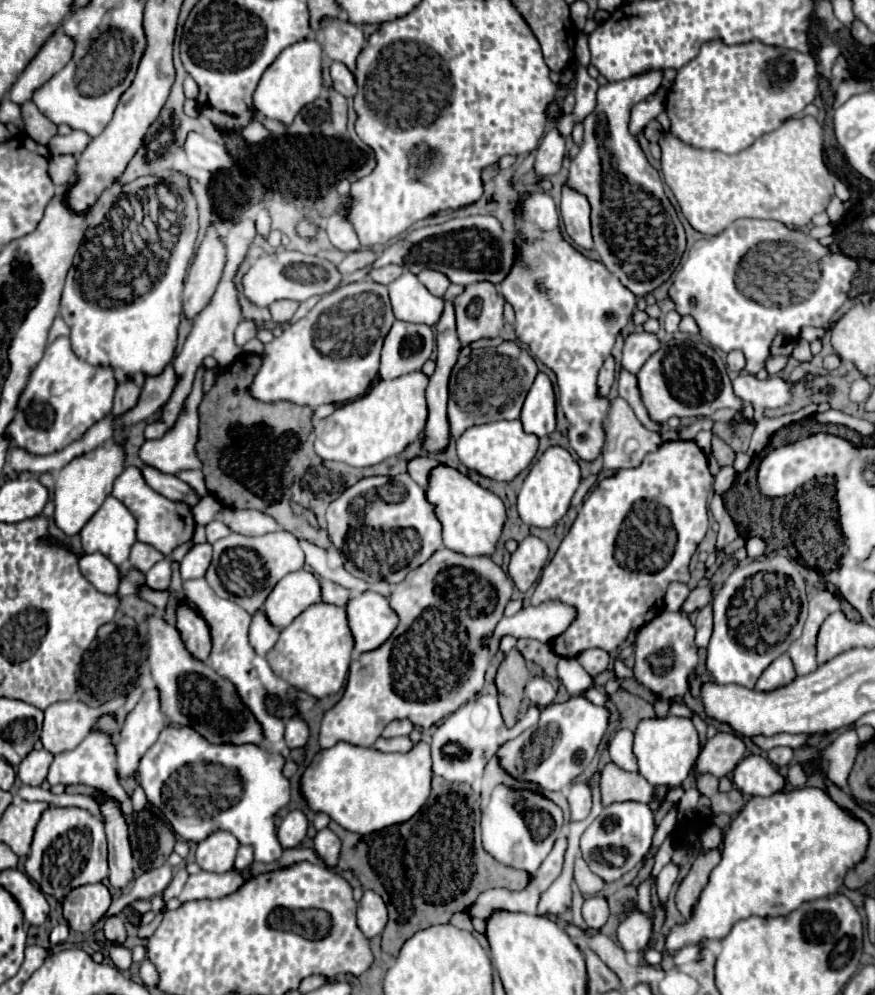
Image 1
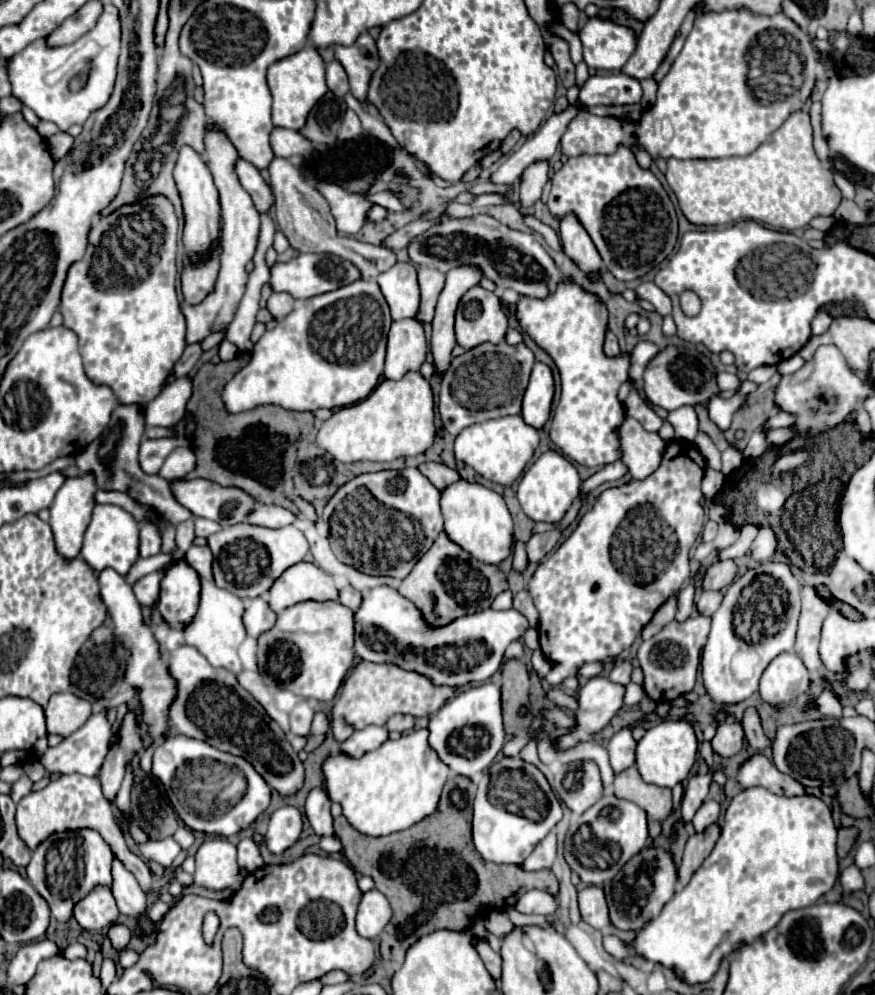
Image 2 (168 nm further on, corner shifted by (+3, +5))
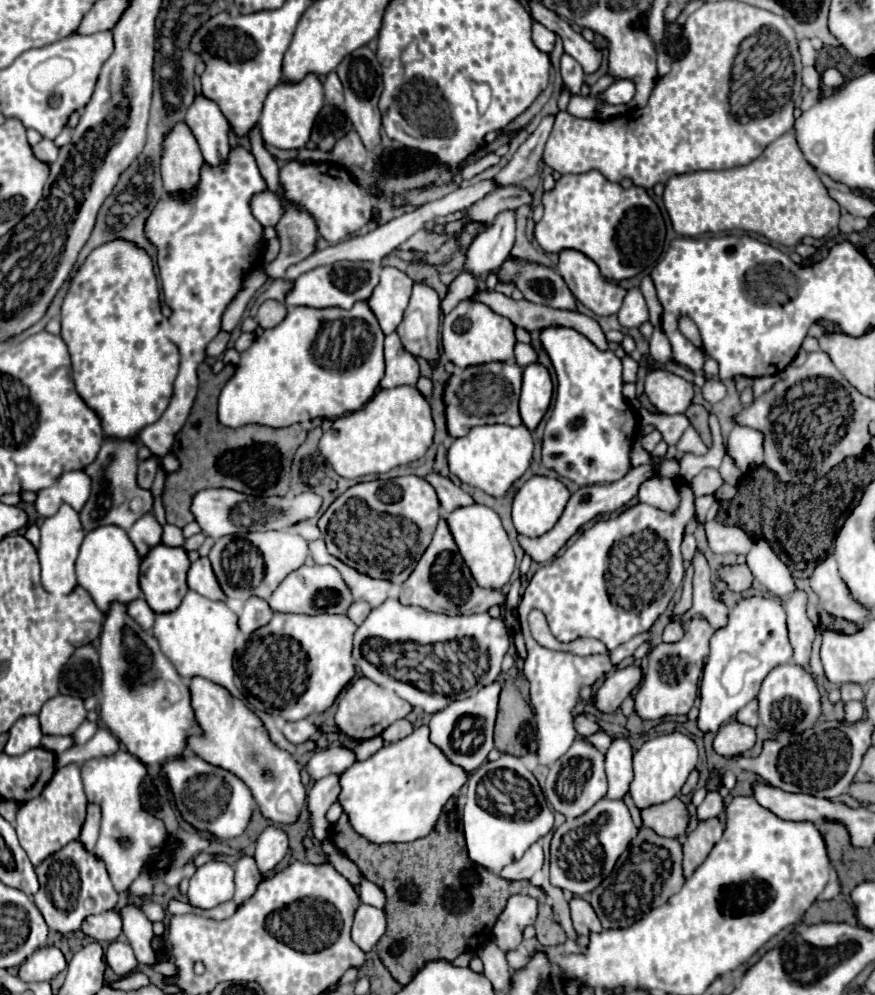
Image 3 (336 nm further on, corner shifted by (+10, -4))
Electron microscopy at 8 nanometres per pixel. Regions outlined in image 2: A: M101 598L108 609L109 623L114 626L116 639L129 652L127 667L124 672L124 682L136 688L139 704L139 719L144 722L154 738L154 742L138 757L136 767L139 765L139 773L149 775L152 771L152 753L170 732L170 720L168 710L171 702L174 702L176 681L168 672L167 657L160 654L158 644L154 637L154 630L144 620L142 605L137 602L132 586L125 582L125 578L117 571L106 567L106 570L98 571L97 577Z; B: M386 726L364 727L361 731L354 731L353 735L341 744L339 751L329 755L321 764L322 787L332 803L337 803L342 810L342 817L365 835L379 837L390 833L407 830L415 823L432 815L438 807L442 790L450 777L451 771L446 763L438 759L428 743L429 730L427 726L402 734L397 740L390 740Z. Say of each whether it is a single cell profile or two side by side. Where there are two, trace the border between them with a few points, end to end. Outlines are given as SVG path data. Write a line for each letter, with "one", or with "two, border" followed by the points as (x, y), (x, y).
A: one
B: two, border (389, 740), (385, 740), (376, 748), (368, 750), (357, 757), (339, 749)

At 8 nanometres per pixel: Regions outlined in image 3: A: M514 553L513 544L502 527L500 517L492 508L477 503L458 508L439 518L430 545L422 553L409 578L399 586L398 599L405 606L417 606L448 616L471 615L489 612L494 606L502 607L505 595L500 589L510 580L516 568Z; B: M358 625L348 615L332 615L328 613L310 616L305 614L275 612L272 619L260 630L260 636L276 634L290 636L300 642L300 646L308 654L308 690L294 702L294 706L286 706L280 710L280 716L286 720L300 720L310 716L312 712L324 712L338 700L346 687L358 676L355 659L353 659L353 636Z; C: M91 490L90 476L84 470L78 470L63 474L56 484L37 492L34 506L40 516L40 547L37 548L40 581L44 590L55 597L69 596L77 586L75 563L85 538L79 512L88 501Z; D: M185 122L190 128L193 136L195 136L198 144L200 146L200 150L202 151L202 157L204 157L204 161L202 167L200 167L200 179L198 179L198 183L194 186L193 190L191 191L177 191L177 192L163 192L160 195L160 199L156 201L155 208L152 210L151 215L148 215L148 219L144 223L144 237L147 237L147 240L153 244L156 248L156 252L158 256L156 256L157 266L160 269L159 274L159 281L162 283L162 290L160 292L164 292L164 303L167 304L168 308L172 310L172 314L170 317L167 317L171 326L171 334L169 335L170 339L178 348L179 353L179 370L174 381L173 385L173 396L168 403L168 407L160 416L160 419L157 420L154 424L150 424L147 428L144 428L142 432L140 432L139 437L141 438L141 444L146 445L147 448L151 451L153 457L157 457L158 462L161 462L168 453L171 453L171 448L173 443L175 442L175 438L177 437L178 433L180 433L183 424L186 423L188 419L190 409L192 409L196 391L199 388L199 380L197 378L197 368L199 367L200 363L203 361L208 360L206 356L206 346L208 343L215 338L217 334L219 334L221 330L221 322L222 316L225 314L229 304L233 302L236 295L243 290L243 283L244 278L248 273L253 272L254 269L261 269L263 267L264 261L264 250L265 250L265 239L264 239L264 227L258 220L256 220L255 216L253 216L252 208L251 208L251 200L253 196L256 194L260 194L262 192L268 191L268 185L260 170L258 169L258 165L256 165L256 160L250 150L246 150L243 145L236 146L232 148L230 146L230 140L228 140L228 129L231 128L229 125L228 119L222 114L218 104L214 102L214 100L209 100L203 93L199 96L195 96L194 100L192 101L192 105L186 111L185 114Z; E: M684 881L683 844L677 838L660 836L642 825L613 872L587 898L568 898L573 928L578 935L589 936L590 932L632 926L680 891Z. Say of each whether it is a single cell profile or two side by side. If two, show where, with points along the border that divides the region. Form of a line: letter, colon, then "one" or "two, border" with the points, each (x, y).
A: two, border (444, 515), (448, 531), (471, 577), (481, 587), (499, 590)
B: one
C: two, border (78, 513), (69, 504), (64, 503), (52, 515), (40, 519)
D: two, border (231, 147), (226, 158), (219, 164), (213, 166), (204, 161)
E: two, border (587, 897), (588, 903), (603, 928)

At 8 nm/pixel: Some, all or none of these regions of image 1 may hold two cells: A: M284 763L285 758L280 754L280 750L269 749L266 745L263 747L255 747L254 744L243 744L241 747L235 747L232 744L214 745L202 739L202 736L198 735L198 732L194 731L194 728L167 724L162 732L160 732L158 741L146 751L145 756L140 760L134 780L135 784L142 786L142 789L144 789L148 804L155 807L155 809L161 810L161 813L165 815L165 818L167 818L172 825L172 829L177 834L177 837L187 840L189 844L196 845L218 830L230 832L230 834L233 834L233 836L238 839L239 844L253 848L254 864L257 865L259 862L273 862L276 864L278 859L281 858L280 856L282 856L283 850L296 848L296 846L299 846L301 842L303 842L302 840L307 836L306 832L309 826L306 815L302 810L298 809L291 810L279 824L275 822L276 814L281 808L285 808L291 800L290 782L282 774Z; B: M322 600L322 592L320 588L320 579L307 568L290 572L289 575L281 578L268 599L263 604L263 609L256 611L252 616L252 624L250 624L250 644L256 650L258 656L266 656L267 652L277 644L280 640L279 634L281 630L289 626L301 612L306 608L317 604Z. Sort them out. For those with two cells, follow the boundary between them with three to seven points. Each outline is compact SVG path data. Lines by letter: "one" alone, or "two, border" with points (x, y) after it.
A: two, border (277, 824), (276, 837), (282, 851)
B: two, border (263, 608), (267, 619), (280, 631)

